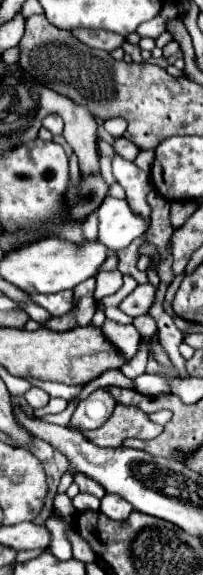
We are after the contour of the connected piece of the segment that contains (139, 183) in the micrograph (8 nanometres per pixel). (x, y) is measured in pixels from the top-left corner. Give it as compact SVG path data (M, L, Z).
M114 154L112 158L112 174L116 178L116 182L120 182L126 190L126 200L130 202L130 206L142 214L148 216L150 214L150 206L146 202L146 194L152 188L152 178L148 172L140 170L134 162L124 160L122 156Z

